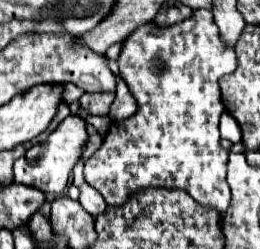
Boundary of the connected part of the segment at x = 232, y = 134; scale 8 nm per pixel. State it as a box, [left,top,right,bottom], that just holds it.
[220,112,242,144]

